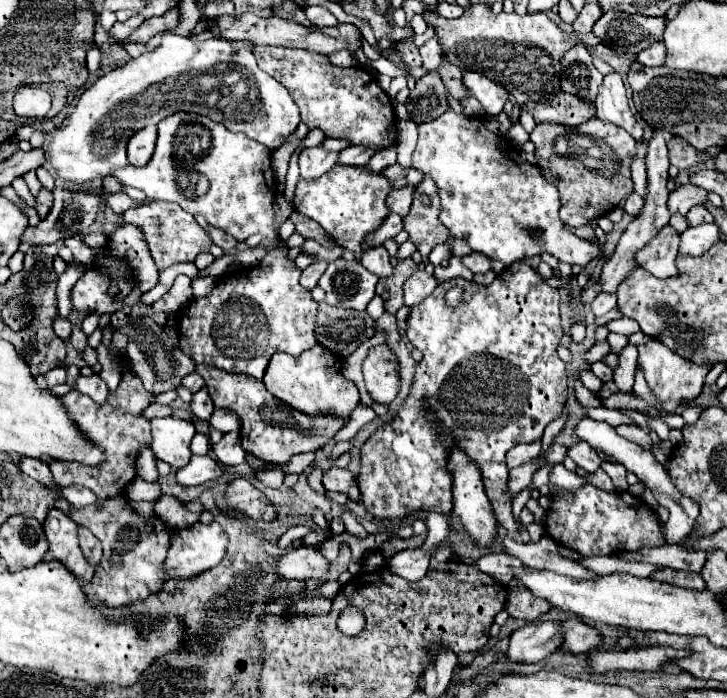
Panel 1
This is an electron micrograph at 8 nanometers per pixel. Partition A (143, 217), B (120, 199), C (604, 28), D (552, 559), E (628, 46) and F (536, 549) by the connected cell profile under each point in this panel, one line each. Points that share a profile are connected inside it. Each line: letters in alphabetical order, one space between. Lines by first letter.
A
B
C E
D F

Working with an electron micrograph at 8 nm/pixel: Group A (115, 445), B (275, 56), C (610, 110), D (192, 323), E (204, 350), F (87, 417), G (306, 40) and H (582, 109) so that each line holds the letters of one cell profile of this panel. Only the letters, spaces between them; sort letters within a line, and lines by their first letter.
A F
B
C
D E
G
H

